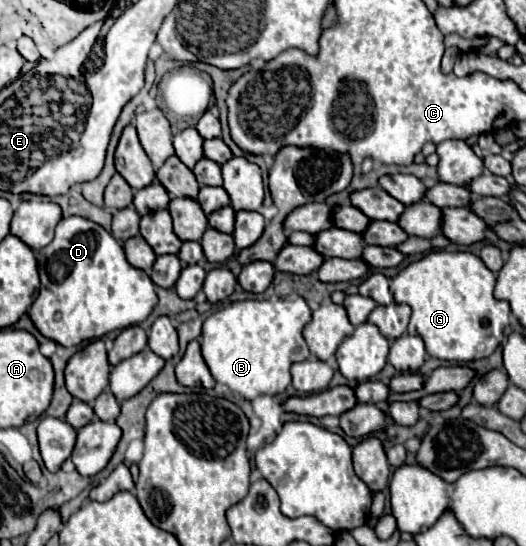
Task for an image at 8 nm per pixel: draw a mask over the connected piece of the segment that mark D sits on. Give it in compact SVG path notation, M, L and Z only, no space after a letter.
M82 216L62 218L54 240L38 250L36 258L42 286L28 314L42 336L62 346L76 346L82 340L140 324L158 302L154 282L126 260L122 244L100 224Z

